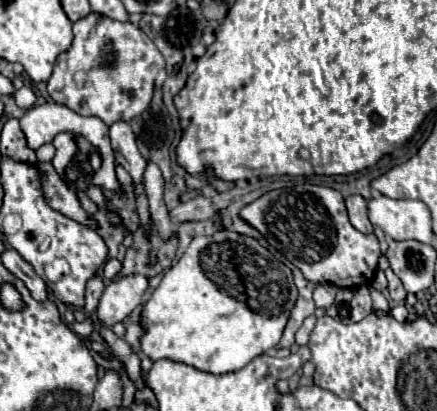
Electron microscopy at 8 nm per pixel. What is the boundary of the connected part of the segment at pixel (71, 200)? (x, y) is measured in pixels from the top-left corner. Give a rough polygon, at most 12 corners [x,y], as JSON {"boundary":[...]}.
{"boundary":[[36,164],[48,204],[64,216],[98,230],[52,164]]}

